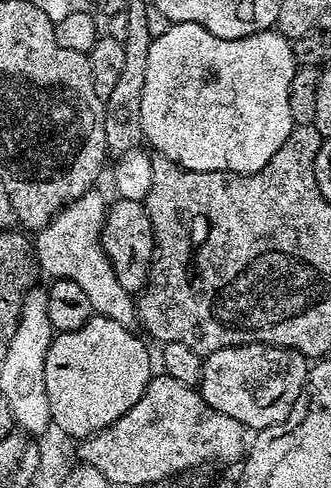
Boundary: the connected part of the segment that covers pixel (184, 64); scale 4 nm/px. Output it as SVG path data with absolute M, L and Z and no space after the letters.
M179 21L170 24L169 28L163 31L163 35L153 39L151 51L147 55L147 79L143 82L141 114L148 148L162 153L167 160L175 162L179 168L190 169L196 173L254 173L259 171L269 162L271 155L275 155L275 151L283 147L283 143L295 128L291 119L290 104L287 103L287 95L291 91L291 79L295 79L298 68L290 38L277 32L276 28L265 29L261 33L247 35L243 39L219 39L219 35L211 35L211 31L199 27L199 23Z

